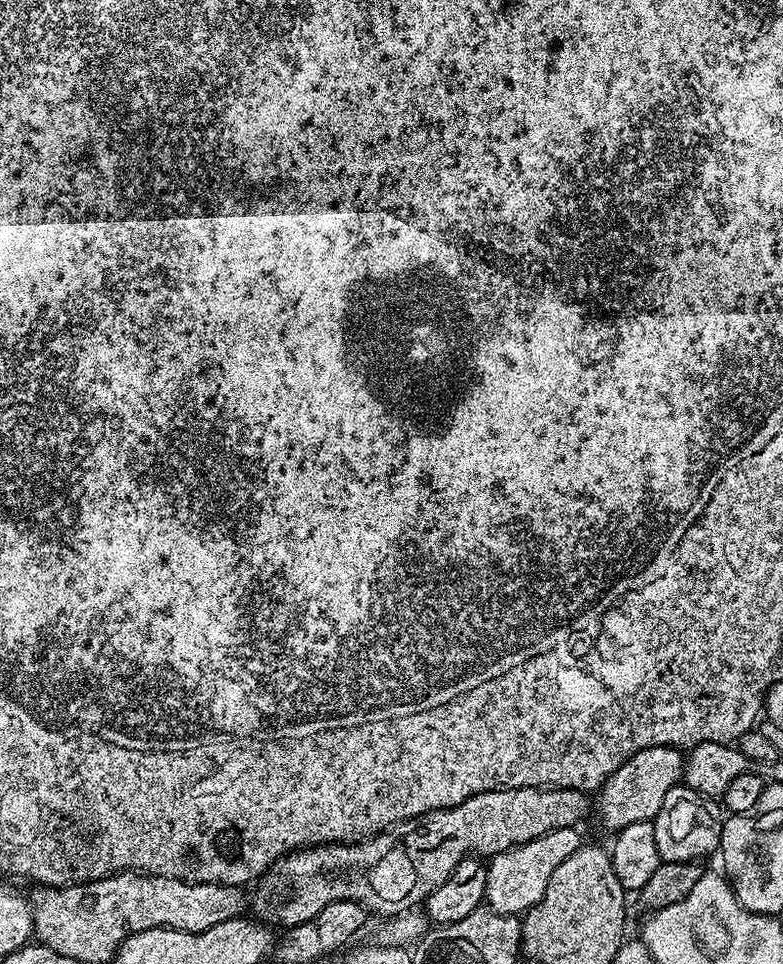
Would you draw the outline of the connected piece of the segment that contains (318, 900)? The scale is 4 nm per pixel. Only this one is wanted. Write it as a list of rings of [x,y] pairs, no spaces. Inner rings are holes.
[[[499,788],[474,794],[453,808],[434,810],[403,821],[398,830],[385,830],[370,840],[301,848],[274,861],[267,872],[255,881],[251,889],[253,892],[250,892],[251,915],[261,924],[281,924],[284,930],[314,918],[323,908],[330,906],[330,902],[343,900],[358,902],[369,913],[376,915],[377,912],[380,918],[401,915],[423,905],[428,895],[438,890],[438,886],[442,886],[442,882],[454,874],[458,862],[462,862],[470,853],[491,858],[534,838],[542,838],[542,834],[550,834],[550,830],[576,828],[579,820],[587,818],[588,812],[590,816],[588,796],[589,793],[582,788]]]

